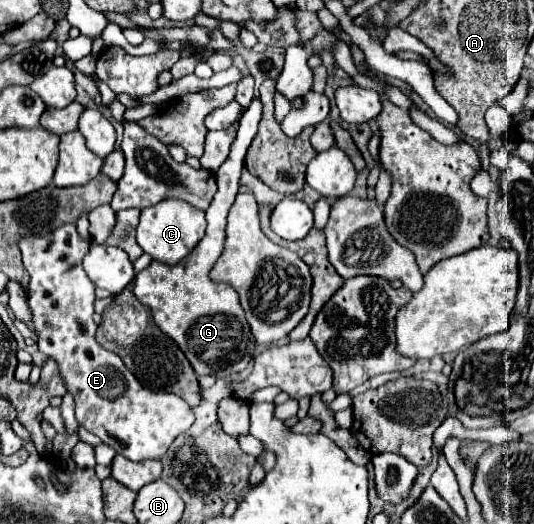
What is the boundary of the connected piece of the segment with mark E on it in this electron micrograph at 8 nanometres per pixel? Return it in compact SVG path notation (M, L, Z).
M65 224L57 228L51 234L45 236L25 236L19 242L21 254L23 254L23 264L27 272L31 274L29 282L29 306L33 312L33 324L37 328L37 344L43 354L49 358L57 360L61 376L67 384L67 392L75 396L77 404L77 422L79 426L87 428L95 436L99 436L105 444L115 448L117 454L133 460L133 462L143 462L149 458L161 458L167 448L173 444L173 440L183 434L185 430L191 428L195 422L191 406L169 392L153 392L145 388L143 384L137 382L137 378L127 370L123 360L105 350L101 344L95 340L97 324L93 322L93 302L95 302L95 286L85 274L81 260L87 254L91 242L83 240L77 234L75 224Z

